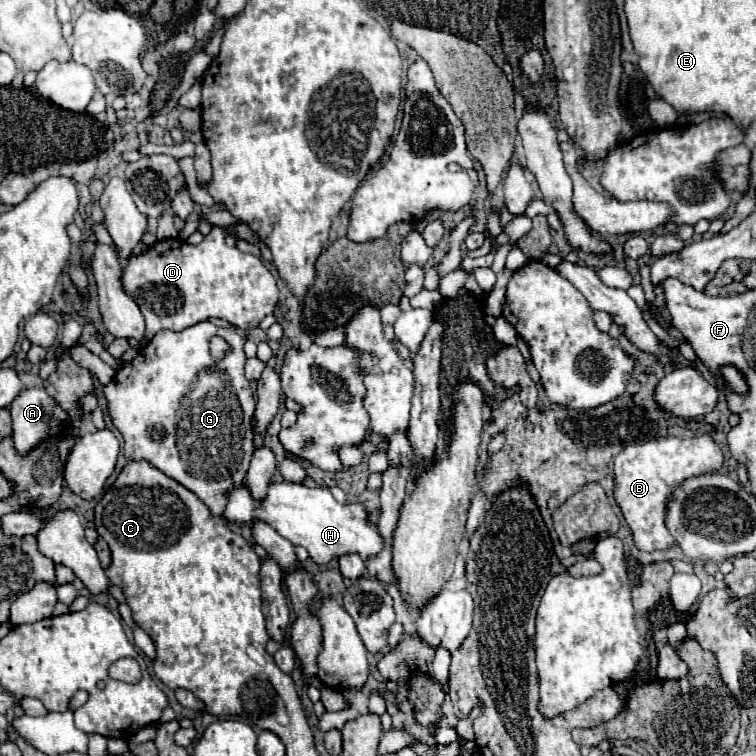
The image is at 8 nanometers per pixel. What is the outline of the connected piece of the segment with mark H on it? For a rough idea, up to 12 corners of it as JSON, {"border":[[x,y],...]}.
{"border":[[242,484],[222,518],[266,522],[316,564],[384,548],[364,506],[328,488]]}

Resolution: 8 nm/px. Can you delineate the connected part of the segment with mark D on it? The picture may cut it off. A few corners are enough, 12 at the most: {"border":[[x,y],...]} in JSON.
{"border":[[213,225],[124,266],[146,338],[212,316],[240,330],[272,314],[262,258]]}

